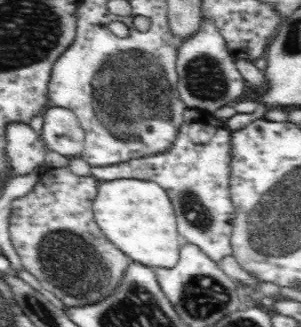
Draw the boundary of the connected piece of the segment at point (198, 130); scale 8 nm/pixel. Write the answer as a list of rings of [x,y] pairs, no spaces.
[[[187,107],[184,112],[184,122],[177,130],[176,140],[165,152],[141,156],[138,159],[130,159],[110,167],[90,167],[89,174],[103,181],[135,178],[158,183],[168,193],[173,204],[178,232],[181,234],[183,242],[197,246],[214,262],[219,262],[225,257],[232,256],[233,252],[231,234],[236,218],[236,207],[232,202],[232,195],[229,194],[231,132],[226,127],[226,122],[215,117],[213,113]]]

